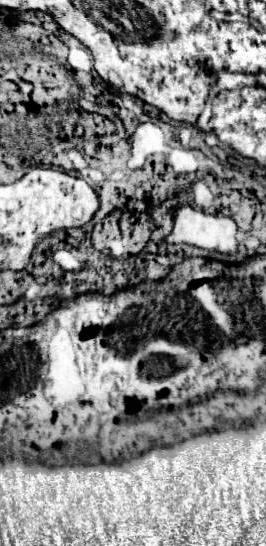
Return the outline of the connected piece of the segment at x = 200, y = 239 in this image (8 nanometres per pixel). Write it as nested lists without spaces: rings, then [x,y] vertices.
[[[183,206],[175,210],[173,220],[173,232],[165,238],[167,242],[183,242],[205,250],[215,250],[221,254],[237,252],[237,224],[231,218],[203,214],[193,210],[191,206]]]

